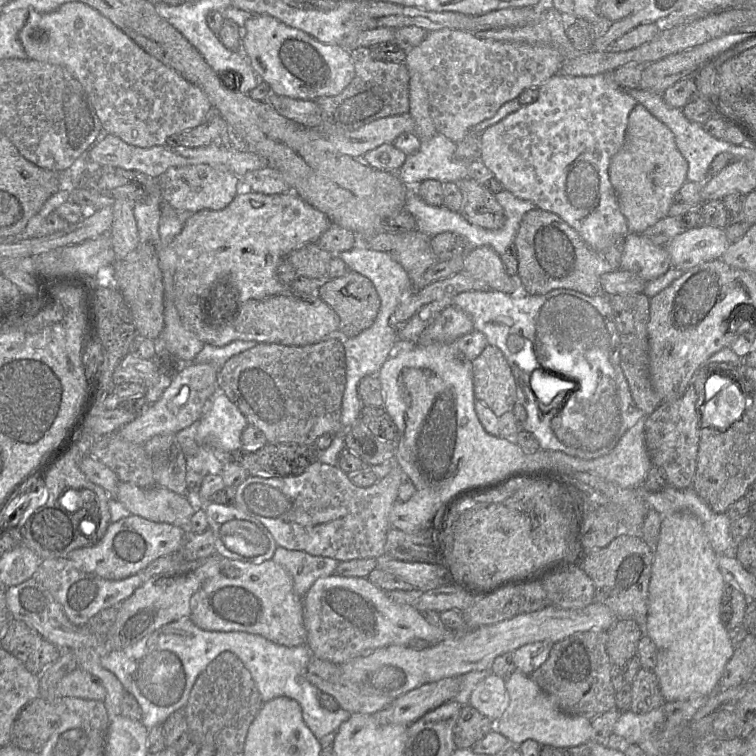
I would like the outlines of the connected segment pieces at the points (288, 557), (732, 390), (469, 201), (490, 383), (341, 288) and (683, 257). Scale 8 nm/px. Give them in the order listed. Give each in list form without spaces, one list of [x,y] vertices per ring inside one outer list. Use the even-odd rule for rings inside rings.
[[[277,547],[272,560],[290,574],[294,592],[302,599],[317,579],[332,575],[339,564],[333,558],[313,556],[304,551],[282,547]]]
[[[720,377],[715,382],[713,397],[700,407],[700,418],[702,428],[725,431],[742,418],[751,394],[739,381]]]
[[[469,177],[455,183],[463,195],[460,213],[469,223],[487,230],[499,230],[504,226],[504,209],[492,192]]]
[[[487,345],[472,361],[473,389],[476,400],[482,401],[498,417],[512,411],[516,403],[516,382],[502,351]]]
[[[349,270],[344,276],[326,278],[319,282],[317,295],[329,305],[339,317],[339,336],[342,339],[356,336],[369,328],[376,320],[381,301],[376,288],[365,276]]]
[[[703,225],[680,233],[665,247],[671,266],[685,272],[704,262],[721,259],[730,245],[724,228]]]

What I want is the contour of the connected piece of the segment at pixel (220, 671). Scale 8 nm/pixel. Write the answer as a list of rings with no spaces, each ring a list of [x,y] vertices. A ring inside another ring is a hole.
[[[231,652],[218,655],[197,677],[184,708],[191,743],[212,744],[216,749],[243,753],[249,727],[263,706],[259,691],[249,671]]]

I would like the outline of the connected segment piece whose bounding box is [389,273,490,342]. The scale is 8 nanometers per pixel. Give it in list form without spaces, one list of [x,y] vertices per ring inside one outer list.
[[[455,274],[448,278],[438,280],[414,291],[405,297],[396,307],[390,317],[390,326],[398,332],[399,341],[416,342],[422,331],[449,305],[458,294],[466,291],[488,291],[490,287],[483,281],[474,279],[466,274]]]

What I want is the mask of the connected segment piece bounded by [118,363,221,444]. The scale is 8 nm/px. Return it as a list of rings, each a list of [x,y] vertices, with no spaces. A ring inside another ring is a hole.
[[[187,363],[173,378],[160,399],[149,405],[132,422],[122,426],[119,435],[133,443],[144,444],[156,435],[177,434],[198,422],[209,408],[218,391],[218,372],[221,368],[211,363]]]

